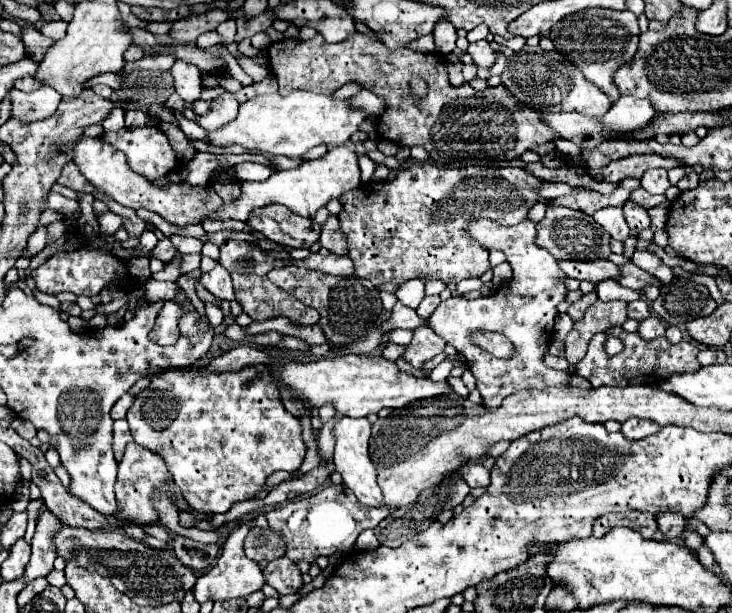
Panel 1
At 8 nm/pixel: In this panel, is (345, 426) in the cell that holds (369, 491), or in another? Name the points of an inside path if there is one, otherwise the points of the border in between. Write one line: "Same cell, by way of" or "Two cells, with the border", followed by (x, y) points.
Same cell, by way of (360, 459)

